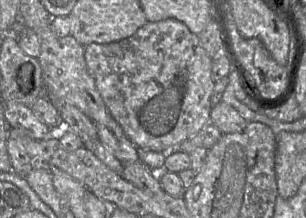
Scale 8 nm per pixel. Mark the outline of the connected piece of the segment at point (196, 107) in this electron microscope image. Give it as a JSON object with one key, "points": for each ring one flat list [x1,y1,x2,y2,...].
{"points":[[166,19,147,22,123,40,86,45,84,57,88,72,94,78,109,113,138,149,162,152,166,157,210,123,211,97,215,84,212,77,213,60,201,46,198,35,193,34,181,21]]}

